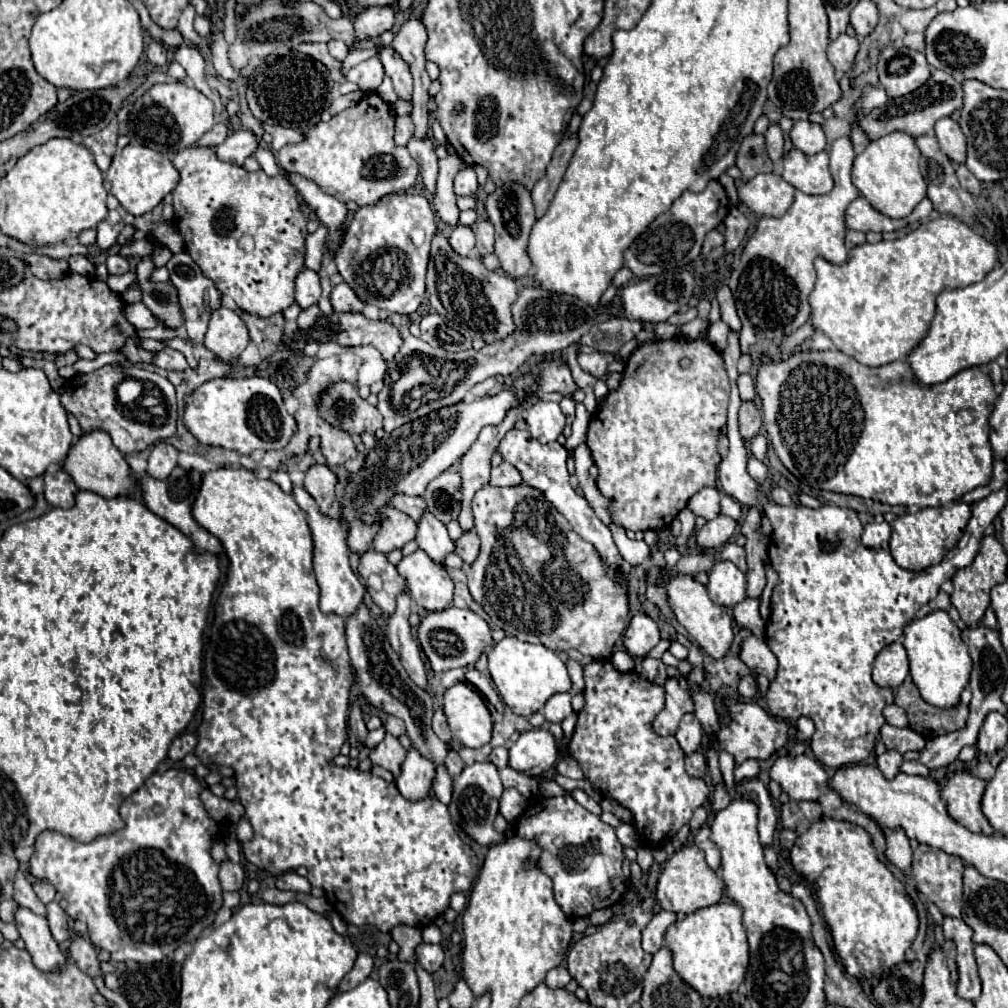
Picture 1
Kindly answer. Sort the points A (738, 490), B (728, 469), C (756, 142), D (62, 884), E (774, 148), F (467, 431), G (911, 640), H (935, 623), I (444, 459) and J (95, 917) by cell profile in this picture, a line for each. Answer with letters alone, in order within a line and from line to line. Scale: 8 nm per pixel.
A B
C
D J
E
F I
G H

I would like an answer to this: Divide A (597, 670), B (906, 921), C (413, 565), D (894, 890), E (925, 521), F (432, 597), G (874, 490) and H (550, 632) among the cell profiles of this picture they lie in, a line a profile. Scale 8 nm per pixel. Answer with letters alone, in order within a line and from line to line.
A
B D
C F
E
G
H

